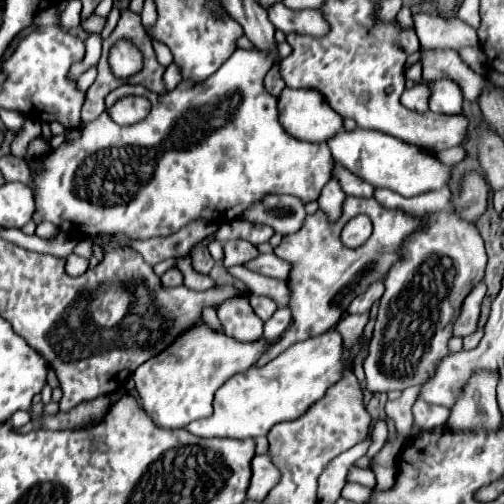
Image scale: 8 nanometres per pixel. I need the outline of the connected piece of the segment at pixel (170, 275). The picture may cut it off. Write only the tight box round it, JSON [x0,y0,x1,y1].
[161,269,183,287]

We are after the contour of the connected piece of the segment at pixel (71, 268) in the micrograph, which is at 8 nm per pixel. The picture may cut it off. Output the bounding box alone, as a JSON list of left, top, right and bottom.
[67,253,89,277]

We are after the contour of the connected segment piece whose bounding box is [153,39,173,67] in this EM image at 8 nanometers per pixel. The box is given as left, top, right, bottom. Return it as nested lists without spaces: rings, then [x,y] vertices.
[[[153,39],[153,49],[155,49],[155,55],[157,55],[157,59],[161,61],[161,65],[163,65],[163,67],[167,67],[167,65],[173,61],[171,51],[169,51],[165,45],[161,45],[161,41]]]

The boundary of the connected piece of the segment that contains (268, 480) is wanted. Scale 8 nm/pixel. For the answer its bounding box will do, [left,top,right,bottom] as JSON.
[247,455,279,501]

